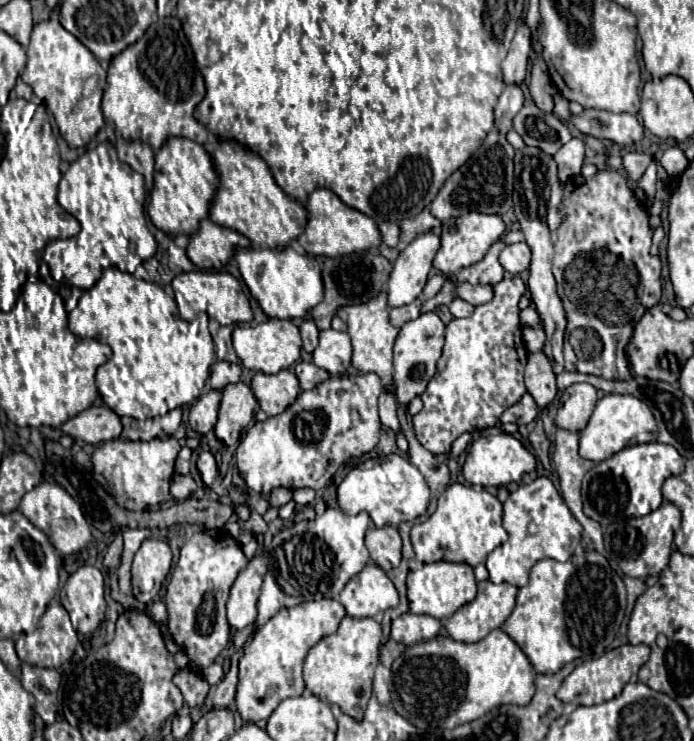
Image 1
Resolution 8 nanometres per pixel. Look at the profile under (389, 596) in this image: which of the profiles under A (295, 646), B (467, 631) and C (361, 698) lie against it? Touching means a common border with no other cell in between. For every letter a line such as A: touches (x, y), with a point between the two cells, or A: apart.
A: touches (342, 605)
B: apart
C: touches (360, 617)

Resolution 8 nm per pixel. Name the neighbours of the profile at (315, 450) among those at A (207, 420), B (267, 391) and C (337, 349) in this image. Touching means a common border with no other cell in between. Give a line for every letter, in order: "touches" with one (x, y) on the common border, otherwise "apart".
A: apart
B: touches (287, 407)
C: touches (339, 375)

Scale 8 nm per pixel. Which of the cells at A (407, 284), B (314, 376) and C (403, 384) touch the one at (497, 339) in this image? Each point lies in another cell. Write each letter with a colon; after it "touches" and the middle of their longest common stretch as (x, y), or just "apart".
A: apart
B: apart
C: touches (437, 361)

